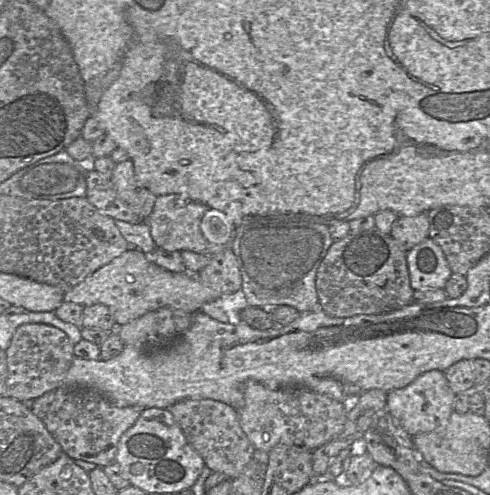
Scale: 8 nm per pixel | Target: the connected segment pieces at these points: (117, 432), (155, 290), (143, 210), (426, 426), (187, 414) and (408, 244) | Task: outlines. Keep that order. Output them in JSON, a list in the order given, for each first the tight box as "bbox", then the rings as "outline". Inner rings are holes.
[{"bbox":[29,386,144,468],"outline":[[[67,386],[43,394],[31,401],[29,406],[65,454],[101,468],[115,461],[121,436],[144,410],[138,406],[119,407],[97,392]]]},{"bbox":[63,247,221,327],"outline":[[[129,247],[120,256],[101,266],[66,291],[63,301],[74,302],[82,306],[106,305],[110,309],[117,327],[162,307],[194,314],[204,303],[215,301],[221,296],[219,292],[204,285],[194,274],[165,270],[156,265],[149,255],[137,248]]]},{"bbox":[111,159,157,219],"outline":[[[127,159],[116,163],[111,178],[118,197],[135,213],[147,219],[153,210],[157,196],[138,184],[133,162]]]},{"bbox":[386,370,456,437],"outline":[[[431,370],[418,376],[406,387],[389,392],[386,410],[413,437],[442,427],[454,411],[455,397],[456,395],[448,385],[445,372]]]},{"bbox":[167,399,255,479],"outline":[[[185,399],[167,408],[182,429],[192,448],[202,457],[212,472],[220,472],[235,479],[252,460],[255,448],[243,432],[238,410],[228,404],[211,399]]]},{"bbox":[390,213,428,251],"outline":[[[427,213],[398,217],[392,225],[390,234],[404,251],[409,251],[428,237]]]}]

